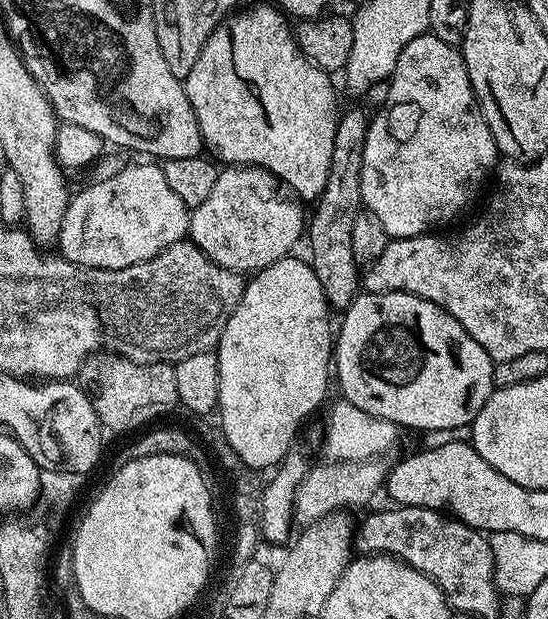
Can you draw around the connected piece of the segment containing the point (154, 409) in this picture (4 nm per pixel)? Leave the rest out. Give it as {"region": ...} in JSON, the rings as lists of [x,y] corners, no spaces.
{"region":[[[92,353],[81,365],[75,381],[91,399],[102,426],[117,433],[125,433],[132,425],[141,425],[152,417],[161,417],[173,408],[176,410],[179,405],[173,365],[163,361],[140,365],[117,353]]]}

